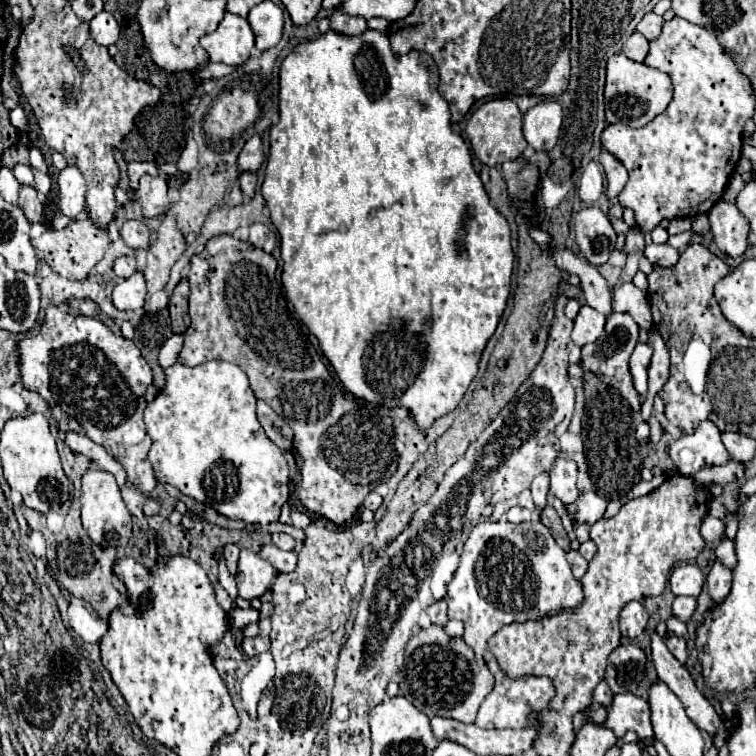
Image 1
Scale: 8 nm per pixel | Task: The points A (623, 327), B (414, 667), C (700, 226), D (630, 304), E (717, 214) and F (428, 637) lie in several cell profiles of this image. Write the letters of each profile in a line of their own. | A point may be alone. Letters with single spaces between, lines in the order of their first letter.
A
B F
C
D
E

